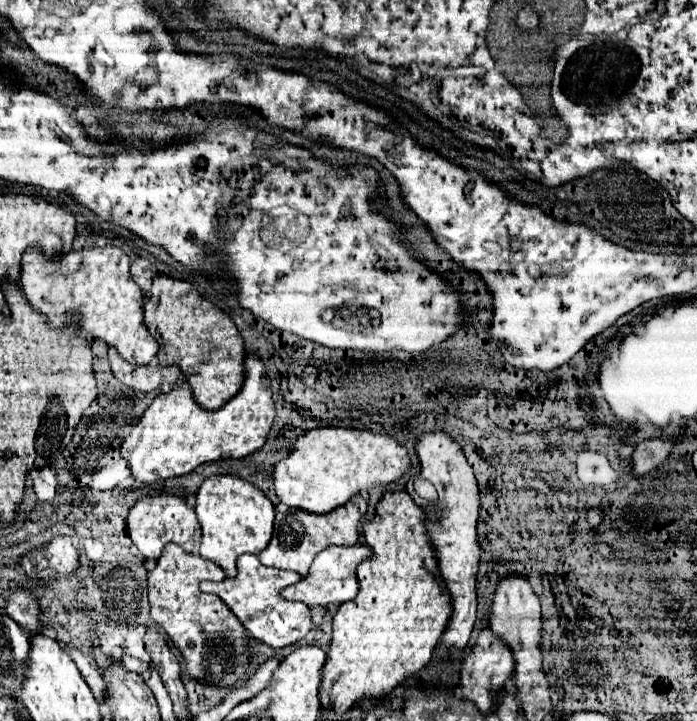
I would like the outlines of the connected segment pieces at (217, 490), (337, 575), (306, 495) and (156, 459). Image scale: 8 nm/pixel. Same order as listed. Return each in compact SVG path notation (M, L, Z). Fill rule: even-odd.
M211 476L197 492L195 514L201 524L201 558L223 568L227 578L237 574L237 558L241 554L259 554L271 540L275 508L271 500L251 482L235 476Z
M357 544L357 546L329 546L323 552L319 552L319 556L313 560L313 566L309 570L309 574L305 578L301 578L301 582L285 588L281 592L281 596L285 600L299 600L303 604L307 604L309 608L313 606L339 606L343 602L349 602L357 596L359 590L359 582L355 576L357 564L365 558L371 556L371 548Z
M319 428L299 436L293 454L275 466L277 498L313 514L325 514L345 504L351 496L367 492L373 484L395 482L411 470L407 450L385 434L349 428Z
M247 354L245 360L245 384L237 396L233 396L227 406L207 412L197 406L189 384L183 382L181 388L173 388L169 394L159 394L121 444L121 458L127 460L131 474L137 484L153 484L157 480L177 478L193 472L205 462L215 462L223 458L245 458L267 442L267 434L273 426L275 406L269 390L269 380L265 374L263 360L255 354Z

